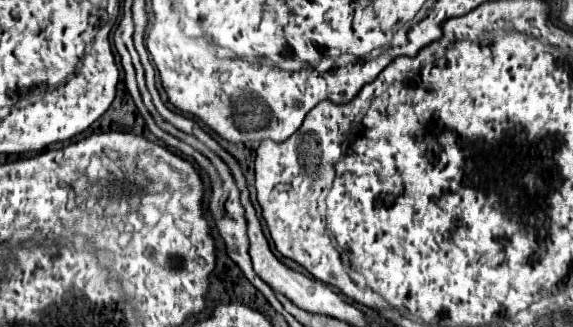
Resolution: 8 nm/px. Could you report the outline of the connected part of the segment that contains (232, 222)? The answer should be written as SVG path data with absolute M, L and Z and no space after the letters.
M120 46L120 50L118 50L118 54L120 54L120 62L122 62L122 68L124 68L124 72L126 72L126 78L124 78L124 82L126 82L126 90L130 92L130 96L134 98L134 102L136 102L136 108L138 108L138 112L140 112L140 116L144 118L144 122L146 122L146 126L148 126L148 130L156 136L156 138L160 138L168 148L172 148L172 150L176 150L176 152L180 152L182 156L186 156L186 158L192 158L206 174L208 174L208 178L210 178L210 202L208 202L208 208L210 208L210 214L212 214L212 218L214 218L214 224L216 224L216 228L218 228L218 234L220 234L220 238L224 240L224 244L226 244L226 254L238 264L238 268L244 272L244 276L252 282L252 286L254 288L258 288L262 294L264 294L264 282L256 276L256 272L252 270L252 262L250 262L250 256L248 256L248 236L246 236L246 220L244 220L244 210L242 208L220 208L220 198L222 198L222 194L224 194L224 188L222 188L222 182L220 182L220 176L218 176L218 172L214 170L214 166L202 156L202 154L198 154L194 148L190 148L188 144L184 144L184 142L180 142L180 140L176 140L174 136L170 136L170 134L166 134L166 132L162 132L156 124L154 124L154 120L152 120L152 116L148 114L148 110L144 108L144 104L142 104L142 98L140 98L140 94L138 94L138 88L136 88L136 76L134 76L134 66L132 66L132 60L130 60L130 52L124 48L124 46Z

